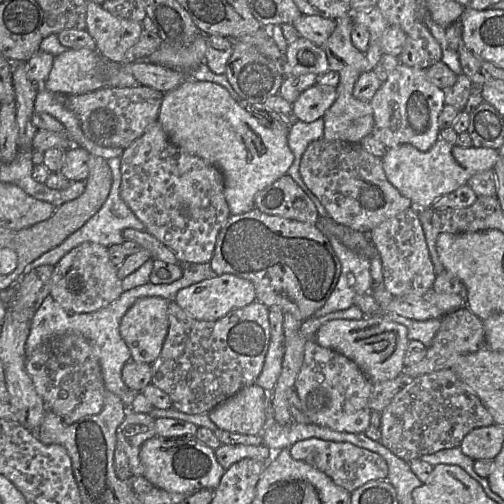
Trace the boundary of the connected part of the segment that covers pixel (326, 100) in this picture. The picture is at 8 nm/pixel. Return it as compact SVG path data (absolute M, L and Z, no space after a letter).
M316 84L303 91L292 103L293 114L301 122L315 121L324 116L336 96L336 87Z

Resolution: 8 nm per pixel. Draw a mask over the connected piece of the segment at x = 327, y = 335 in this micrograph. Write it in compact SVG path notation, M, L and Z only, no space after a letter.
M383 315L360 320L332 320L324 323L315 335L316 343L334 350L352 360L371 380L383 382L400 376L404 369L404 356L409 343L407 328Z

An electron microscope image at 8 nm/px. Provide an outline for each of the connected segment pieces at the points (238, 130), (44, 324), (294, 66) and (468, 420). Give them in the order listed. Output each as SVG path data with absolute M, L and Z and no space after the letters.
M187 78L181 85L164 93L158 122L174 145L200 157L222 172L225 179L224 195L231 215L244 214L254 209L255 195L287 175L294 161L294 154L288 146L288 130L276 130L262 125L224 87L213 82Z
M209 263L185 264L185 266L183 265L183 275L180 279L170 284L153 284L148 282L144 285L123 291L117 299L107 306L88 313L70 312L48 295L31 319L30 330L25 343L26 357L50 336L57 333L78 332L90 341L99 358L105 388L117 395L122 400L123 404L129 408L139 392L130 389L122 379L122 370L124 365L131 359L131 352L120 334L121 319L140 298L154 296L174 300L175 295L181 289L214 276L216 275L210 268Z
M304 37L288 43L285 55L287 74L312 73L319 76L329 71L324 49Z
M443 369L439 370L438 372L432 372L430 374L425 374L419 377L416 377L411 380L407 380L405 385L399 390L399 392L395 395L392 399L390 404L382 411L381 417L381 439L380 442L389 449L393 454L398 456L399 458L411 462L415 459L420 459L424 455L433 454L435 452L450 449L450 448L457 448L459 447L460 443L462 442L463 438L473 429L486 427L494 424L493 417L485 405L481 402L479 397L469 389L466 384L464 384L461 379L456 375L456 373L451 369Z

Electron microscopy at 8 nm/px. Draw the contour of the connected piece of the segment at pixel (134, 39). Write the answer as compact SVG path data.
M88 2L86 29L107 62L123 64L130 59L130 49L138 42L143 26L112 15L101 4Z

